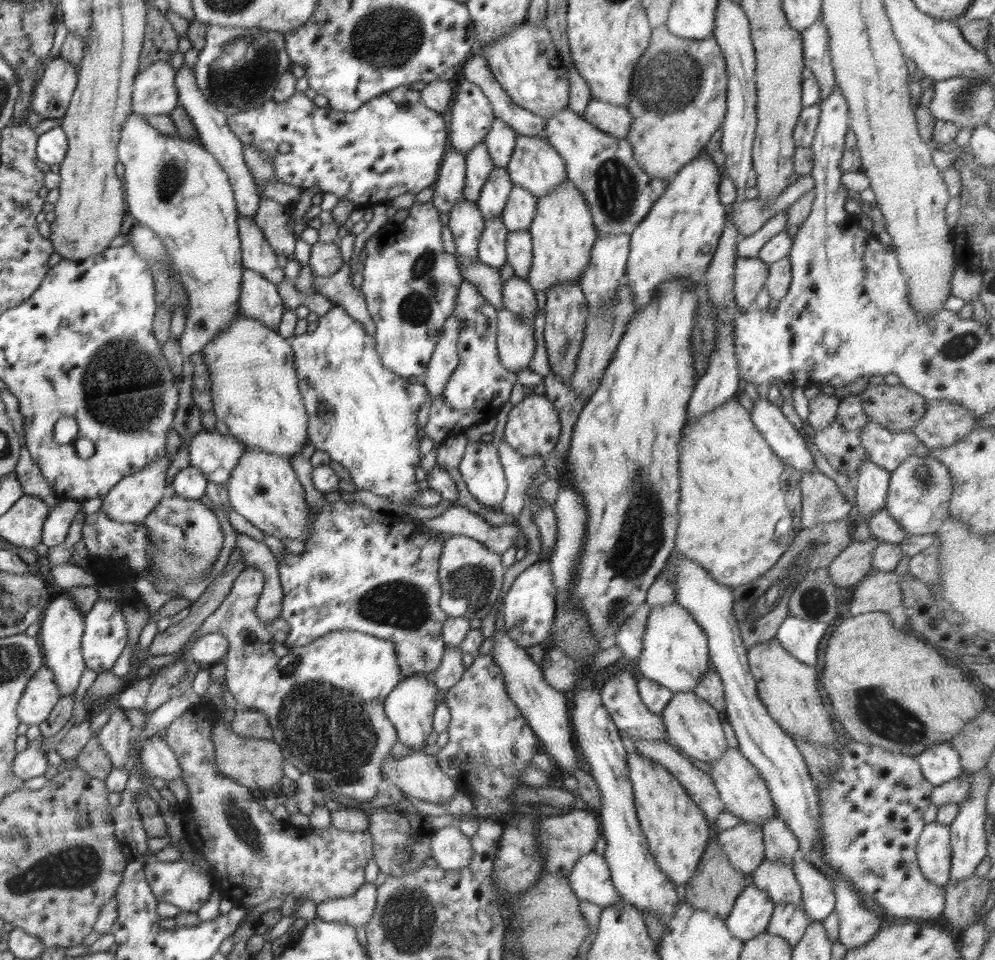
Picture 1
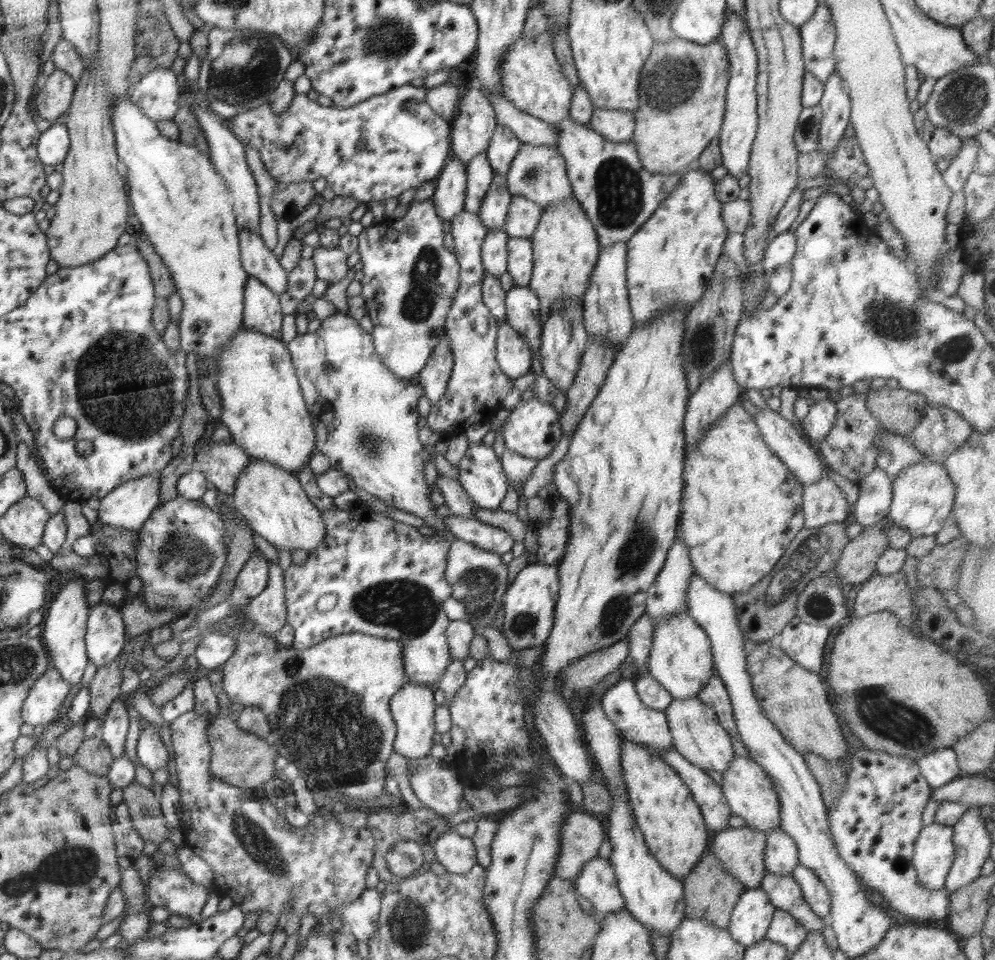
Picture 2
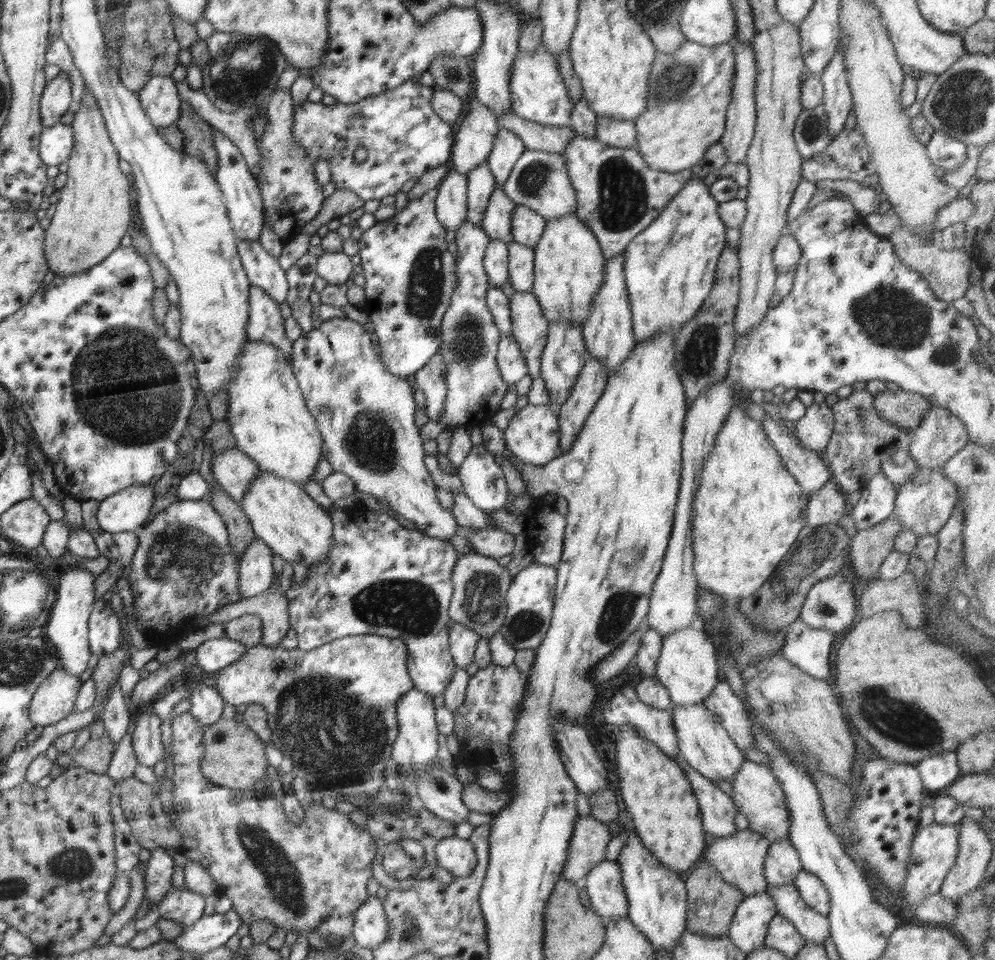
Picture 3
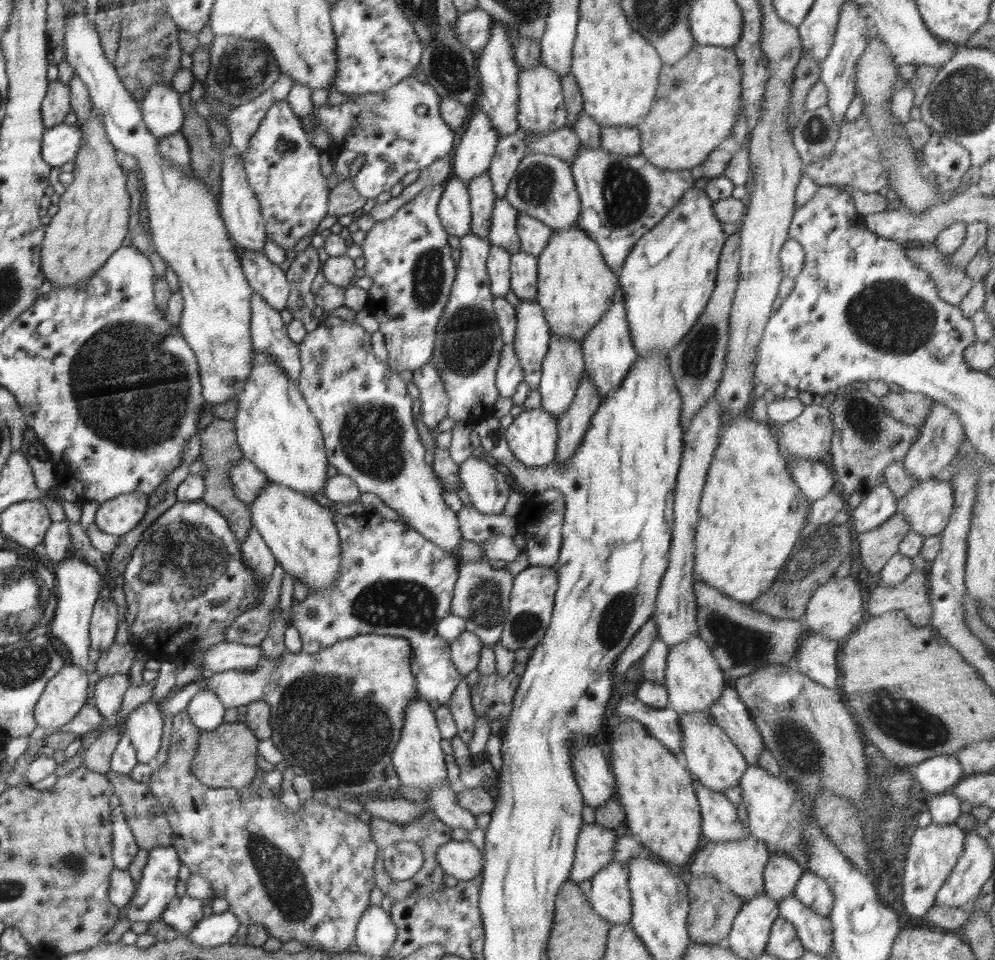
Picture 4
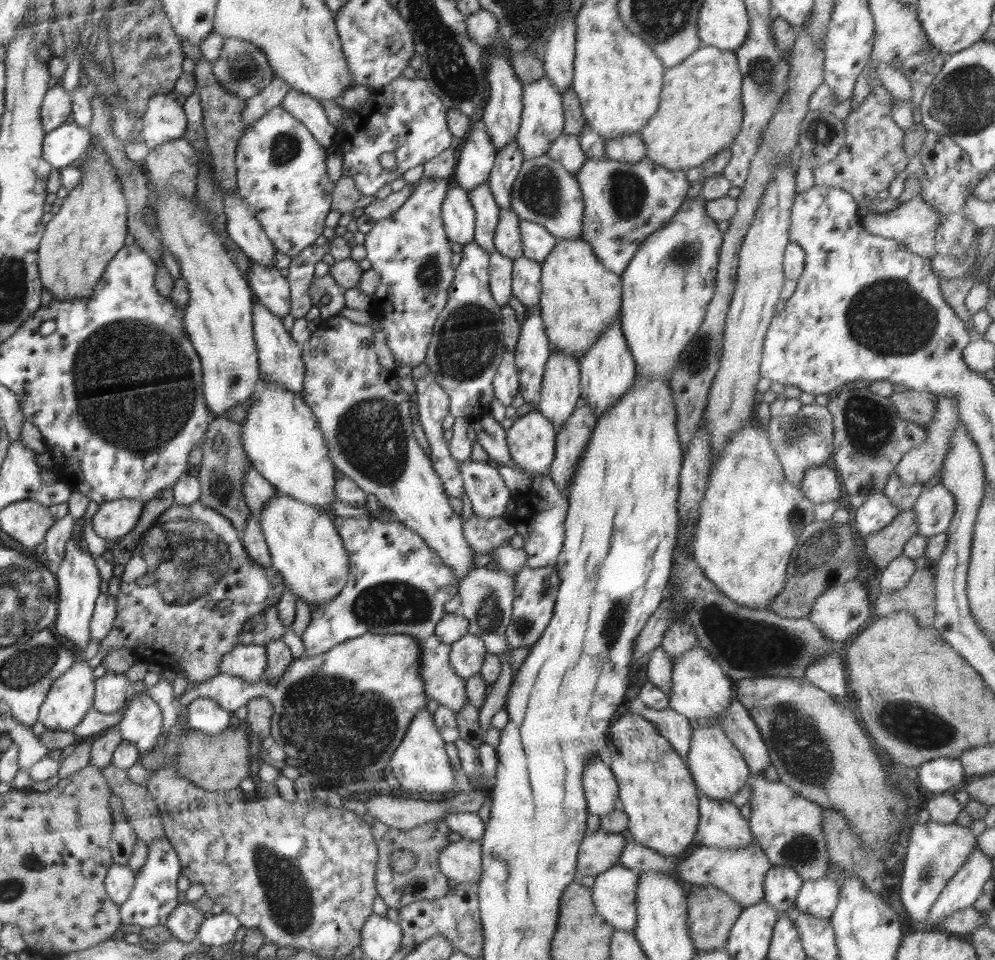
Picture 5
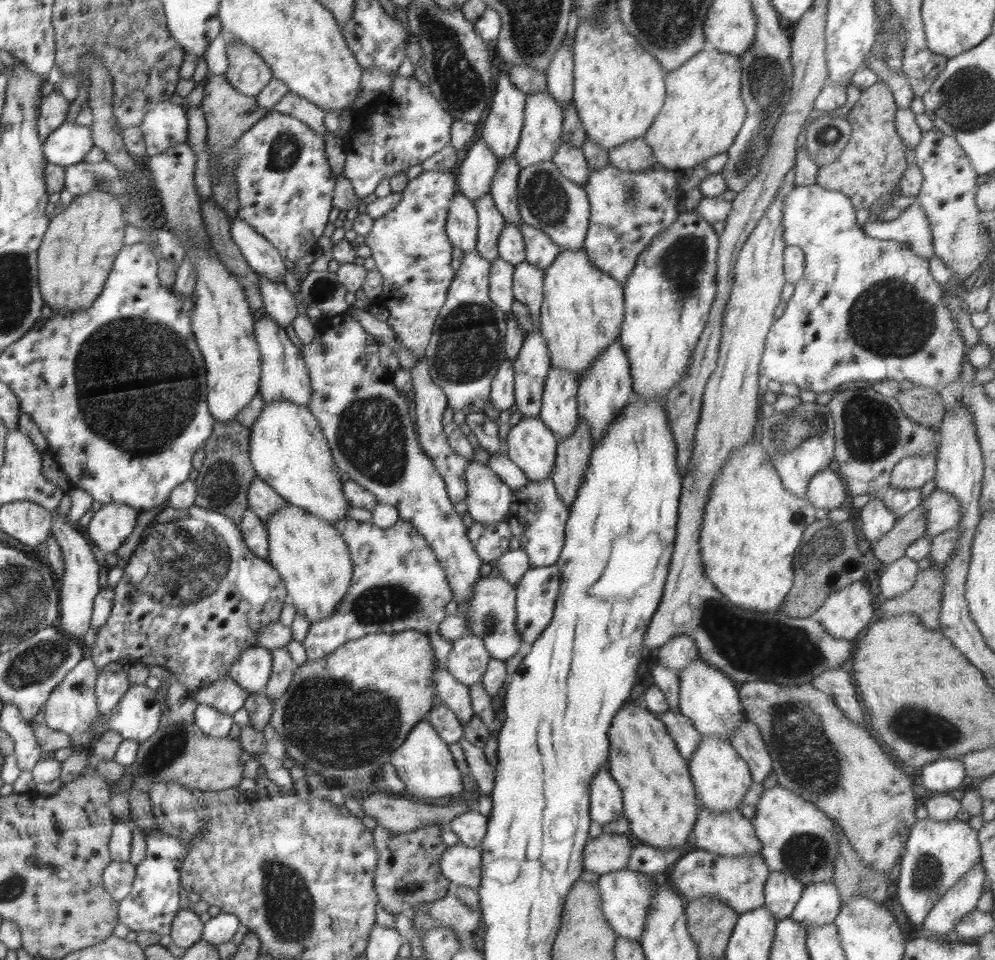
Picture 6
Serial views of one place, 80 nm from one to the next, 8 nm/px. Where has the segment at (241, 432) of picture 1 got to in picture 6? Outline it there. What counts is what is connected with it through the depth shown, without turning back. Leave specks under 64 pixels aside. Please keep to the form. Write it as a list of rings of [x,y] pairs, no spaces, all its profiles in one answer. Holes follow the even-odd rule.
[[[275,400],[265,407],[250,429],[249,456],[258,476],[288,504],[305,508],[328,524],[344,520],[349,503],[342,492],[339,469],[318,420],[307,406],[289,400]]]

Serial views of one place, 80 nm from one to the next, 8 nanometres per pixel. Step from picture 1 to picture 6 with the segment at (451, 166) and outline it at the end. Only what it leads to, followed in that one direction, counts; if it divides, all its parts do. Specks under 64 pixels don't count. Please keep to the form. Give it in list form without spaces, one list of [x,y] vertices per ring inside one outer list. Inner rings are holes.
[[[459,191],[450,201],[445,229],[454,248],[460,248],[465,253],[476,250],[477,210],[473,201]]]

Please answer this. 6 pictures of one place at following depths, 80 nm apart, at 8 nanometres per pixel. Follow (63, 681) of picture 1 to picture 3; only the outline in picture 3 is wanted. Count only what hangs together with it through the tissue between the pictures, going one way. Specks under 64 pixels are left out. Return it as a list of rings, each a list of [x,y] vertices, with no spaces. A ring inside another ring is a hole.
[[[67,568],[61,571],[57,600],[43,628],[43,635],[56,647],[62,669],[72,676],[82,677],[86,670],[86,662],[90,658],[88,618],[91,618],[92,604],[95,604],[96,583],[94,578],[98,576],[82,568]]]

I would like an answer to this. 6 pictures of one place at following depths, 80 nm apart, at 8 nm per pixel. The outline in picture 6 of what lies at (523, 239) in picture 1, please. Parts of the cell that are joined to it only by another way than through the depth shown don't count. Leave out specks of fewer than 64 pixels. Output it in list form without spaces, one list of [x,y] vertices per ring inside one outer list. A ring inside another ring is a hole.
[[[526,261],[517,264],[513,272],[514,298],[529,308],[533,321],[541,318],[544,273],[544,270]]]

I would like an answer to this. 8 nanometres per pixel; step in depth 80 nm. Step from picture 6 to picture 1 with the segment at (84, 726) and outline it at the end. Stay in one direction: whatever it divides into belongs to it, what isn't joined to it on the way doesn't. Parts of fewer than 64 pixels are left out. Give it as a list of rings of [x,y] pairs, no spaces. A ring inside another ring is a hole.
[[[46,665],[40,667],[20,697],[17,707],[20,722],[29,725],[39,725],[44,722],[56,703],[60,701],[60,691],[52,669]]]

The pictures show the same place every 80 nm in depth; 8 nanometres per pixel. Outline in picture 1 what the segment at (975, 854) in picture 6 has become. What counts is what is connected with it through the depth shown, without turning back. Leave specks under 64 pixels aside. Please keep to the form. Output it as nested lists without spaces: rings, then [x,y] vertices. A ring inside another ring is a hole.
[[[934,821],[925,824],[916,847],[917,865],[924,878],[944,887],[951,871],[950,827]]]

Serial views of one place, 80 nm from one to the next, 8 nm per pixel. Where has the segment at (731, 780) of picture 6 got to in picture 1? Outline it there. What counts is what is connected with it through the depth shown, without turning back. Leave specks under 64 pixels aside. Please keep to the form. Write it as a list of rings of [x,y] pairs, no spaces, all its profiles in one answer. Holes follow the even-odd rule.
[[[694,692],[674,693],[674,697],[660,714],[668,738],[674,742],[674,746],[688,756],[712,764],[729,749],[728,742],[724,737],[724,731],[722,731],[719,712],[709,702],[696,696]]]

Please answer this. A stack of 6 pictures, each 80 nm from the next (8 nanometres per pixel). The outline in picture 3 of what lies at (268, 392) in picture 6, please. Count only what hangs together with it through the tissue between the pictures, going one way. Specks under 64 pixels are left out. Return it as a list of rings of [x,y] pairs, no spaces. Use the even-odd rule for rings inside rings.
[[[251,284],[246,323],[247,340],[261,340],[273,344],[286,355],[290,363],[293,342],[285,336],[284,321],[279,304],[262,287]]]

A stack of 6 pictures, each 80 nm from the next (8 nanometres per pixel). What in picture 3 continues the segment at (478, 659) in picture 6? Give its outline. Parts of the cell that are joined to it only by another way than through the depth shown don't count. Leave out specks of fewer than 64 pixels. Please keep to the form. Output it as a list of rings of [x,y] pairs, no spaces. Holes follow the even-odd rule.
[[[452,623],[449,629],[449,651],[455,666],[468,668],[473,663],[475,650],[481,636],[463,624]]]

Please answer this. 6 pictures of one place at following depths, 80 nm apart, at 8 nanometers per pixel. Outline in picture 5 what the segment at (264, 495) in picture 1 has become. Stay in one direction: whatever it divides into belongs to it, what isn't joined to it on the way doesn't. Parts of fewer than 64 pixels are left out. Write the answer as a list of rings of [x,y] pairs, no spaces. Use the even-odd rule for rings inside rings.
[[[278,491],[256,516],[272,556],[272,567],[283,576],[290,592],[309,606],[334,600],[349,577],[348,554],[333,523],[334,515]]]

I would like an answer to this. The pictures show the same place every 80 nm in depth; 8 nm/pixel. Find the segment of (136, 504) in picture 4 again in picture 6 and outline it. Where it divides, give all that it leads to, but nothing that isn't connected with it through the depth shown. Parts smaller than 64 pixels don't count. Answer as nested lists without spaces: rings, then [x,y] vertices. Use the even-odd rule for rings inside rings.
[[[108,503],[102,505],[100,510],[95,512],[87,525],[88,538],[91,538],[102,552],[116,552],[134,530],[136,518],[138,518],[138,509],[132,508],[131,505],[122,503]]]

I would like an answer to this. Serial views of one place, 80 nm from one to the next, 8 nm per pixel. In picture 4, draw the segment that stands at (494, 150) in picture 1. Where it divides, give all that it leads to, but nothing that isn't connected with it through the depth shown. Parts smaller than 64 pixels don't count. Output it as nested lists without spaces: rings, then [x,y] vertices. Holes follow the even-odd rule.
[[[520,132],[499,137],[493,159],[487,170],[497,198],[505,199],[510,179],[515,175],[520,161],[529,153],[531,150]]]

